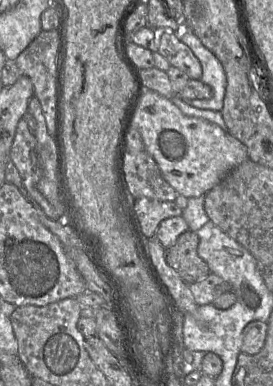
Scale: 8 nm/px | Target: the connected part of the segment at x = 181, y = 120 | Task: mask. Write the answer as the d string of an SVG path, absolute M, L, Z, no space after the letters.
M147 90L139 101L131 128L142 137L145 151L158 165L163 178L187 198L204 196L248 158L246 146L218 125L189 117L160 94Z

